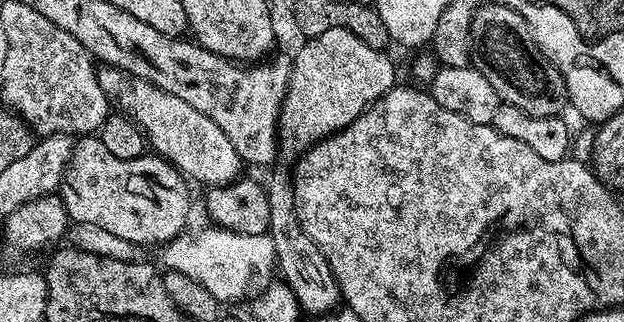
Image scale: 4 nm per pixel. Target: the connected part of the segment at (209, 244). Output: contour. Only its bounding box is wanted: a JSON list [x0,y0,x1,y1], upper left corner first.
[161,225,277,305]

